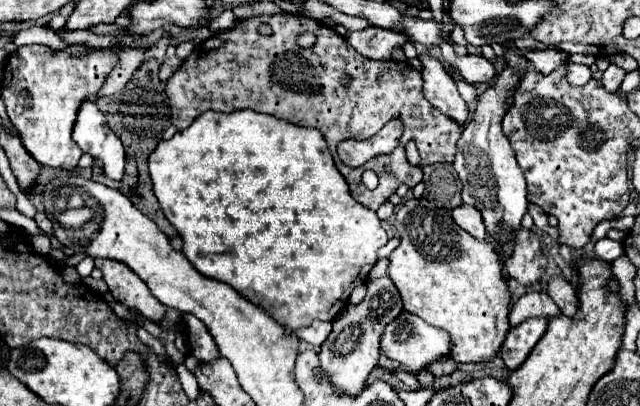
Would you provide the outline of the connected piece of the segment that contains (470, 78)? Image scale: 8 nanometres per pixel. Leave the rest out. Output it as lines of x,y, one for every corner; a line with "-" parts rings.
444,42
442,48
442,56
446,64
454,64
462,78
468,84
480,84
480,82
490,82
496,76
496,68
490,60
486,60
484,56
474,56
474,54
466,54
466,56
456,56
456,52
452,50
452,46
448,42

